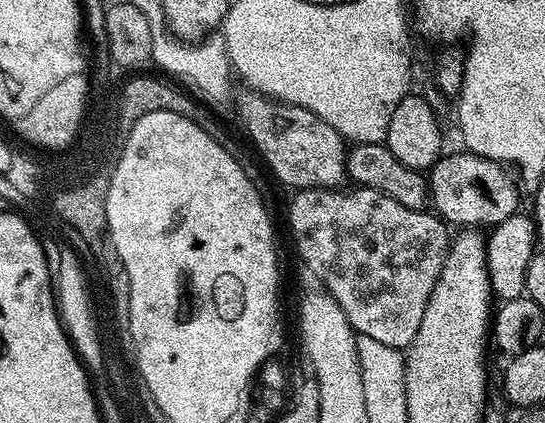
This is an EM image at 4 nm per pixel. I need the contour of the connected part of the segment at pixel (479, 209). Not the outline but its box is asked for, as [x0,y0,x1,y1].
[428,151,520,227]

